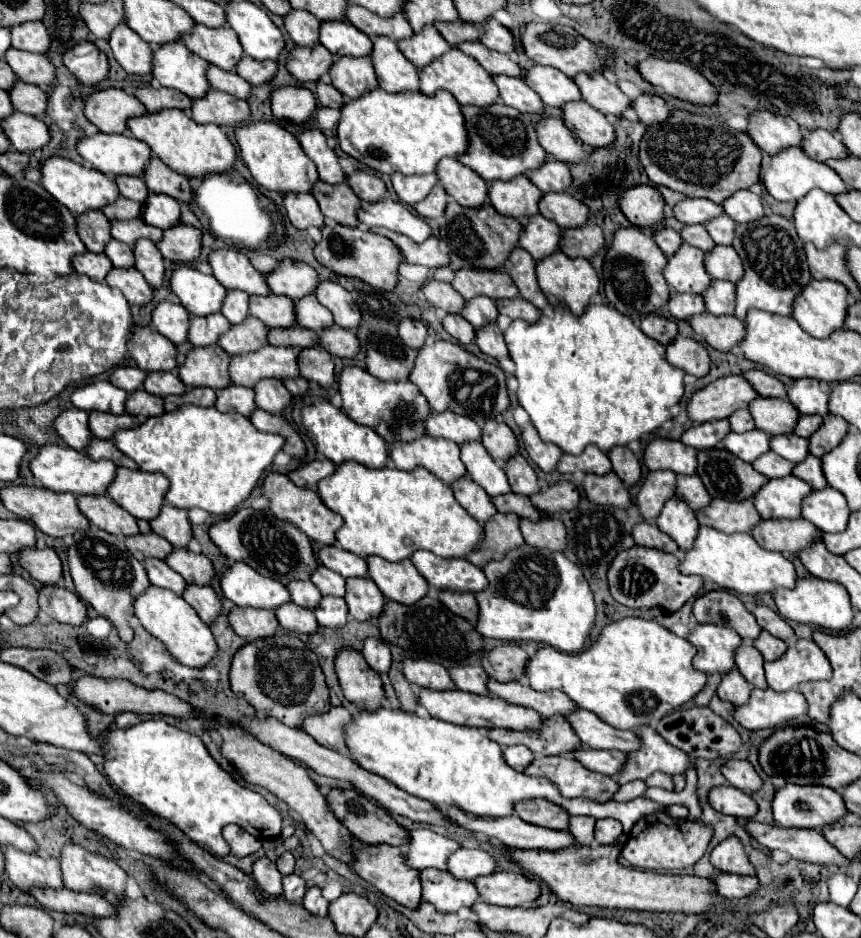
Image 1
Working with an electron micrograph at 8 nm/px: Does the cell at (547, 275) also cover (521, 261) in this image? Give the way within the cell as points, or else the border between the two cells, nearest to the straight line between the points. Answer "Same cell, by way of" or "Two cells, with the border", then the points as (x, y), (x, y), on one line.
Two cells, with the border (537, 261), (535, 271), (538, 279), (538, 284), (540, 285), (540, 290), (544, 293), (544, 296), (546, 296), (546, 298), (548, 299), (550, 307)

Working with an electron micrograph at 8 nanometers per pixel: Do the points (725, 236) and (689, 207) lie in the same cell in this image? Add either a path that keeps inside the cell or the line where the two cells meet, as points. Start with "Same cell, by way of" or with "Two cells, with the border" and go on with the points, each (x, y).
Two cells, with the border (703, 225), (708, 220), (711, 220), (712, 218), (717, 218), (718, 216), (722, 216), (722, 214), (725, 213)

